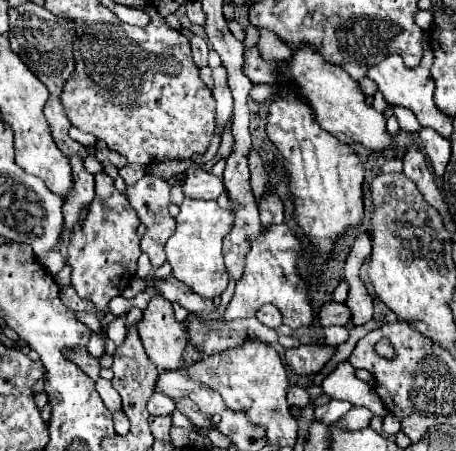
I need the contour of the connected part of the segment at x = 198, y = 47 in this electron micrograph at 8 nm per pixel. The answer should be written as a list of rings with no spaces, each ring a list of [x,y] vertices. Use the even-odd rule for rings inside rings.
[[[192,34],[190,36],[190,48],[192,48],[192,60],[198,68],[206,68],[208,66],[208,44],[202,36]]]

